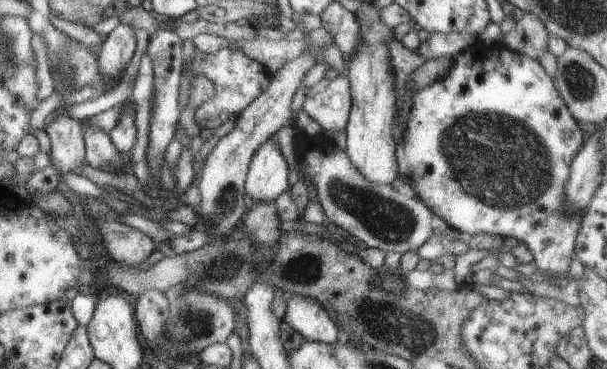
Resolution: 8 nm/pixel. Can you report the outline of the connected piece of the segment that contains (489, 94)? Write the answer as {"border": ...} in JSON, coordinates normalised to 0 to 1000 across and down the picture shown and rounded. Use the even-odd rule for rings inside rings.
{"border":[[[825,117],[811,130],[809,138],[801,136],[797,144],[794,138],[774,144],[764,138],[743,157],[746,179],[738,203],[728,211],[722,209],[715,225],[689,244],[680,263],[675,322],[669,333],[662,382],[657,385],[651,409],[656,434],[656,469],[674,485],[674,499],[687,528],[685,537],[695,542],[700,556],[703,553],[727,602],[733,602],[769,645],[789,631],[848,642],[853,653],[867,659],[878,686],[878,707],[883,710],[890,732],[896,732],[908,748],[939,743],[939,699],[947,680],[947,648],[960,583],[959,572],[952,569],[936,577],[928,542],[931,539],[931,504],[941,472],[942,439],[965,382],[962,355],[952,341],[952,331],[932,290],[931,274],[918,244],[918,230],[893,184],[888,163],[857,149]]]}

